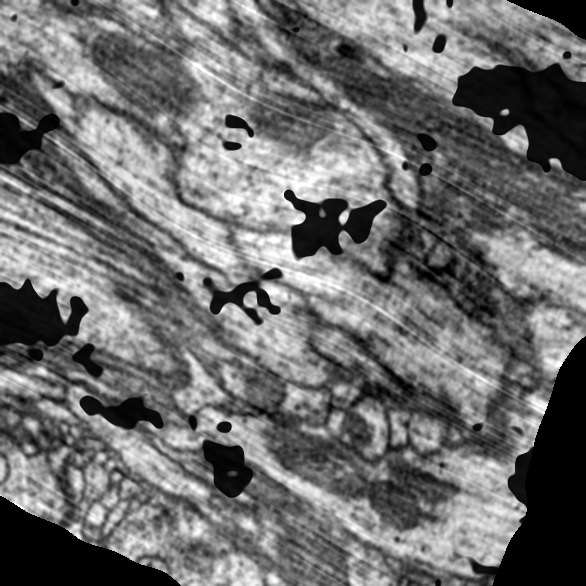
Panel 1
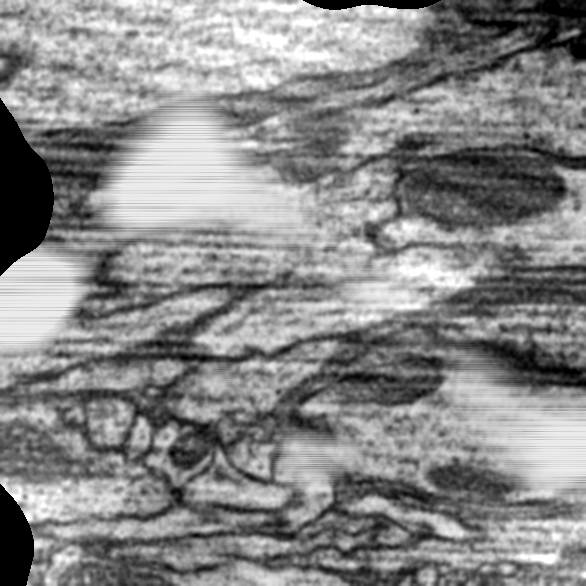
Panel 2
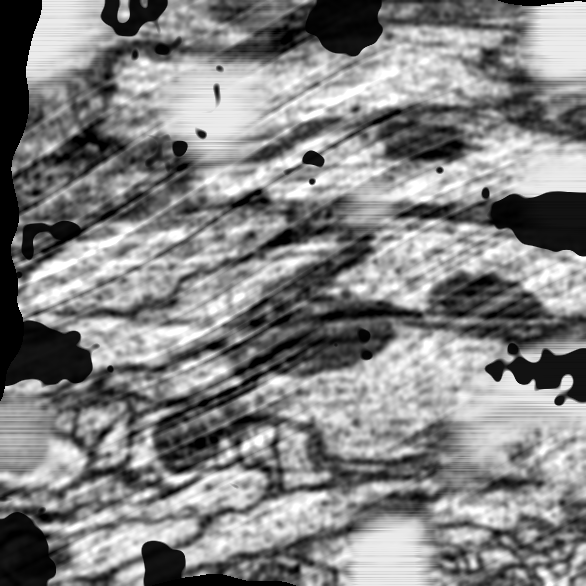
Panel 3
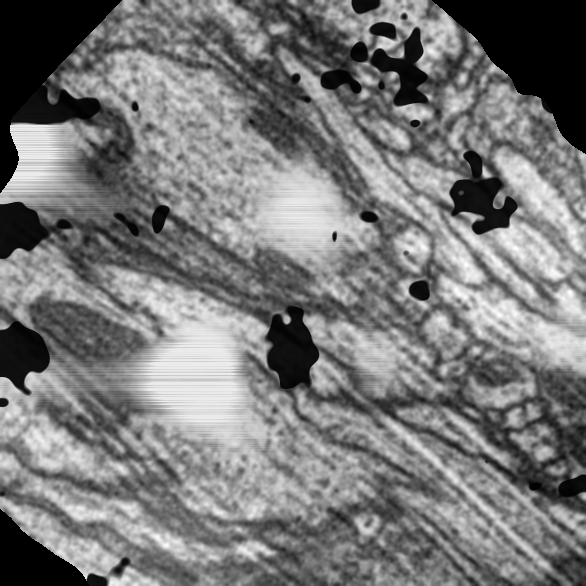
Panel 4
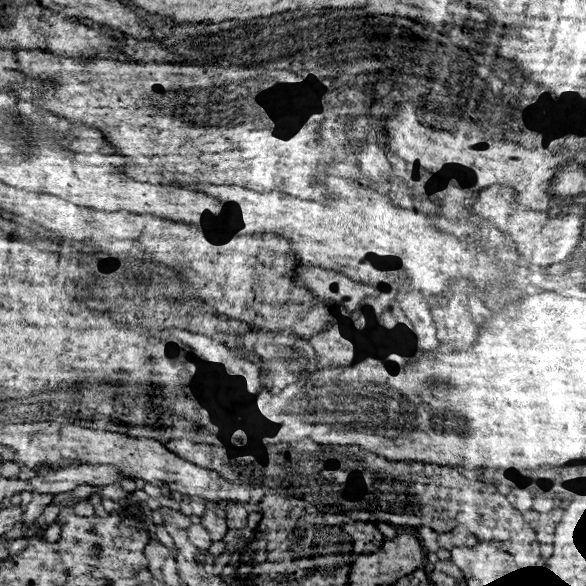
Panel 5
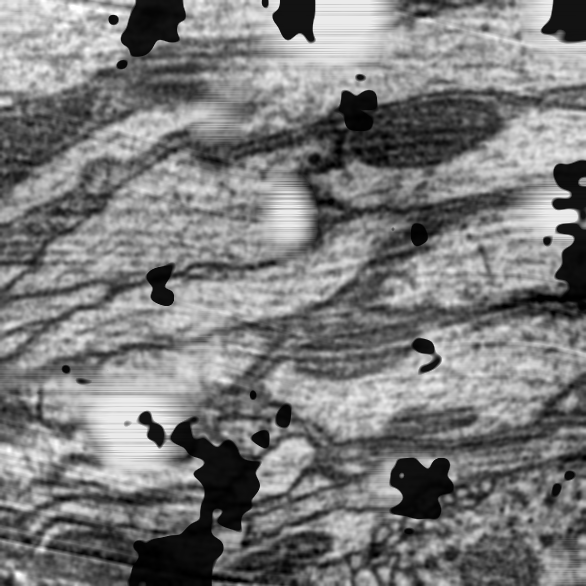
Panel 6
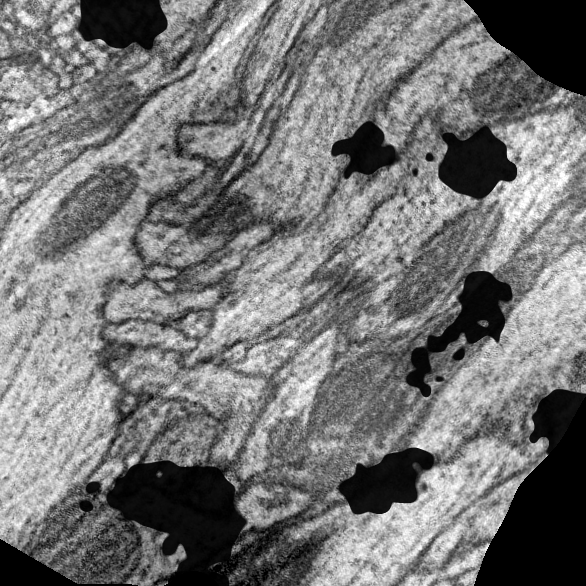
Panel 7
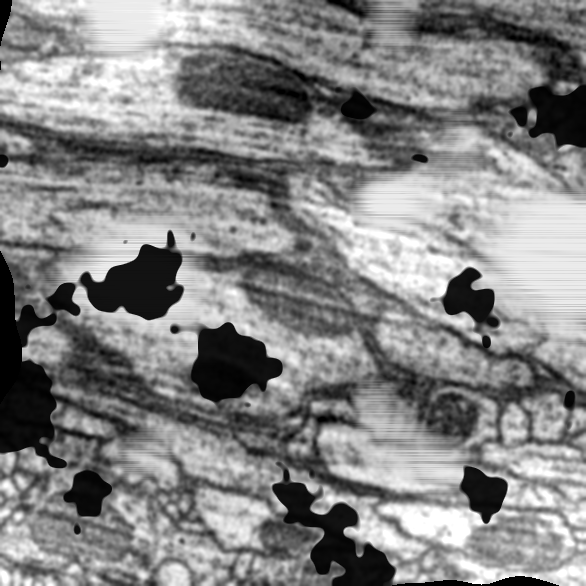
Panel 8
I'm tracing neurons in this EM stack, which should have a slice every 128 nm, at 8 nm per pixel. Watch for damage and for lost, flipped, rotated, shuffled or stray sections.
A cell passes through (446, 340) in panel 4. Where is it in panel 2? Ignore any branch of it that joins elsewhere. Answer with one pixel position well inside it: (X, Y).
(256, 458)

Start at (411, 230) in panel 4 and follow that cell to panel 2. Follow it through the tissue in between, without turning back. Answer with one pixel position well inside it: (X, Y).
(317, 488)

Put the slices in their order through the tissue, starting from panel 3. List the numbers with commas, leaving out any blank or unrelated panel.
3, 8, 6, 2, 4, 1, 5, 7

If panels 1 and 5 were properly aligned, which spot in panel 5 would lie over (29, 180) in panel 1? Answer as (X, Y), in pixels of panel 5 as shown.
(23, 241)

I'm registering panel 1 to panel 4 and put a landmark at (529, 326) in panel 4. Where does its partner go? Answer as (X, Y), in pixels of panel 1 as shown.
(327, 493)

